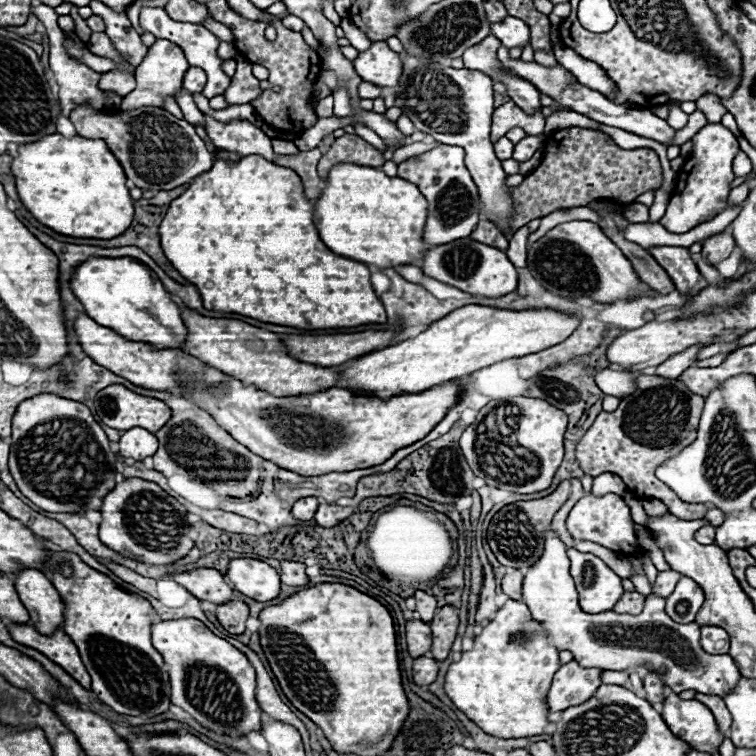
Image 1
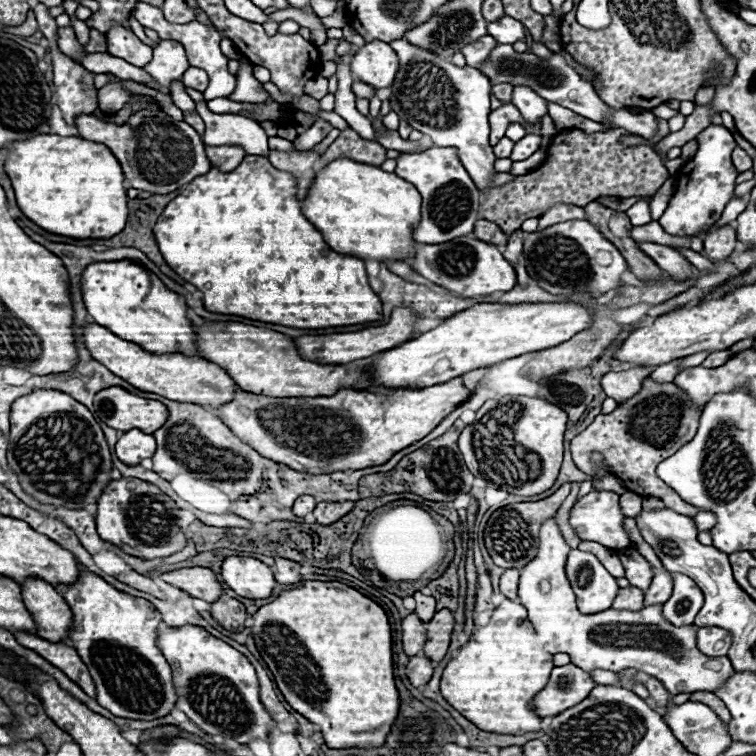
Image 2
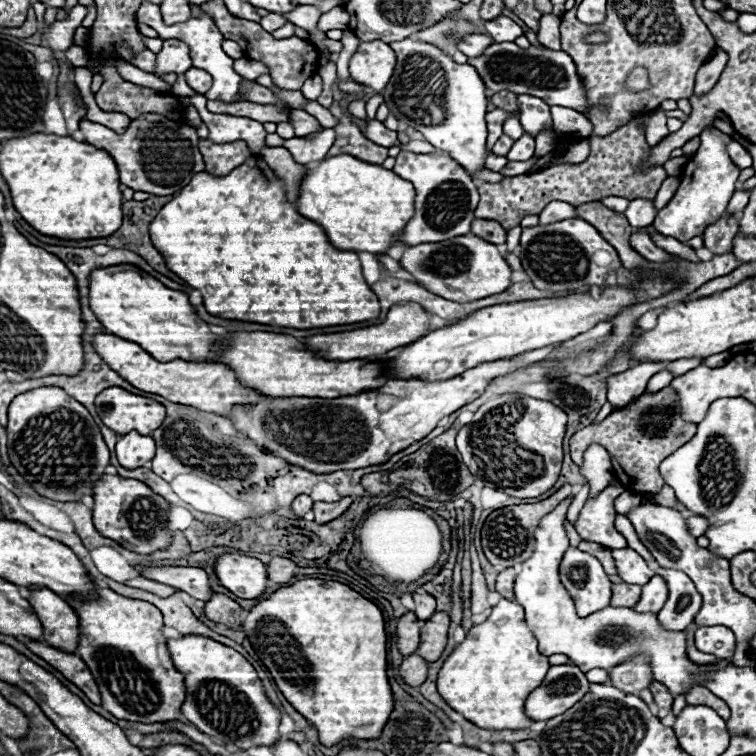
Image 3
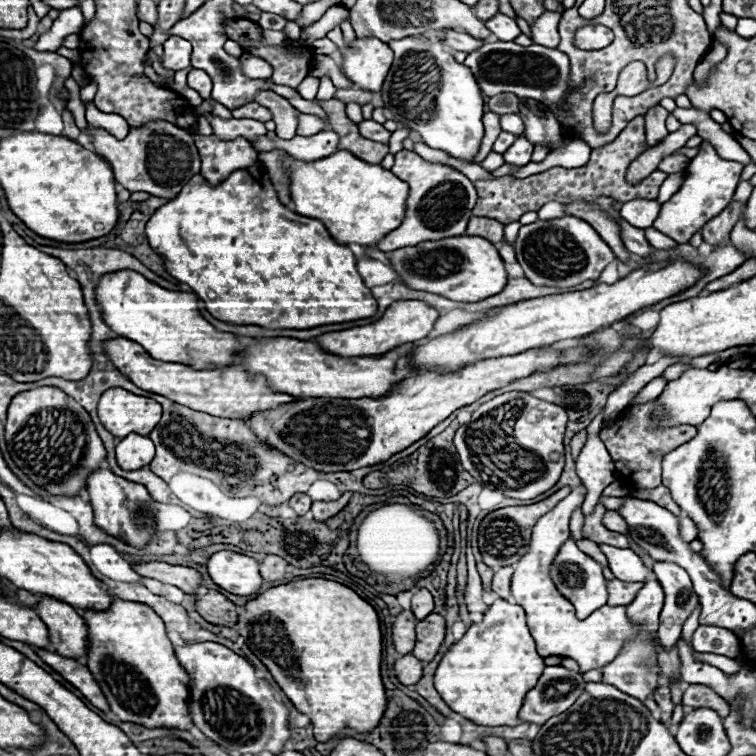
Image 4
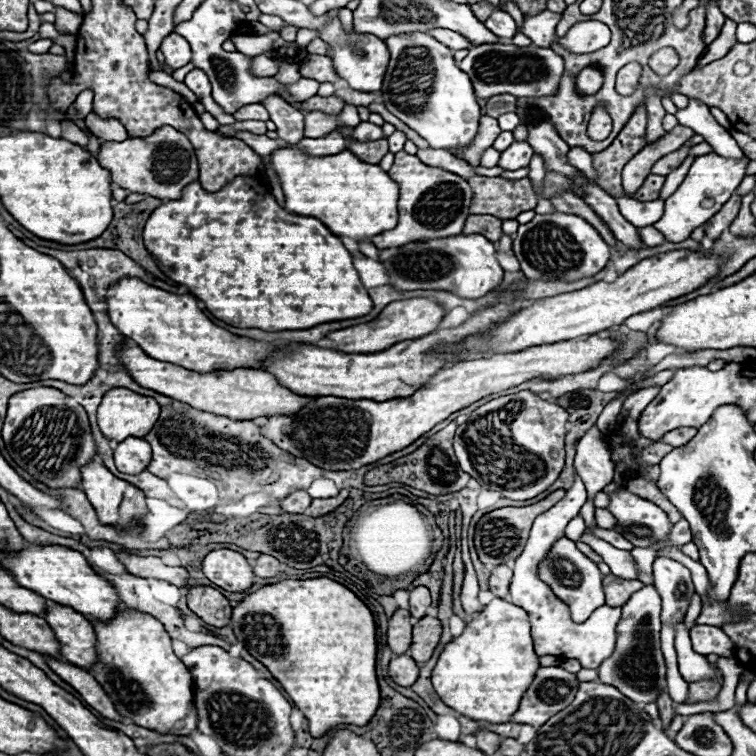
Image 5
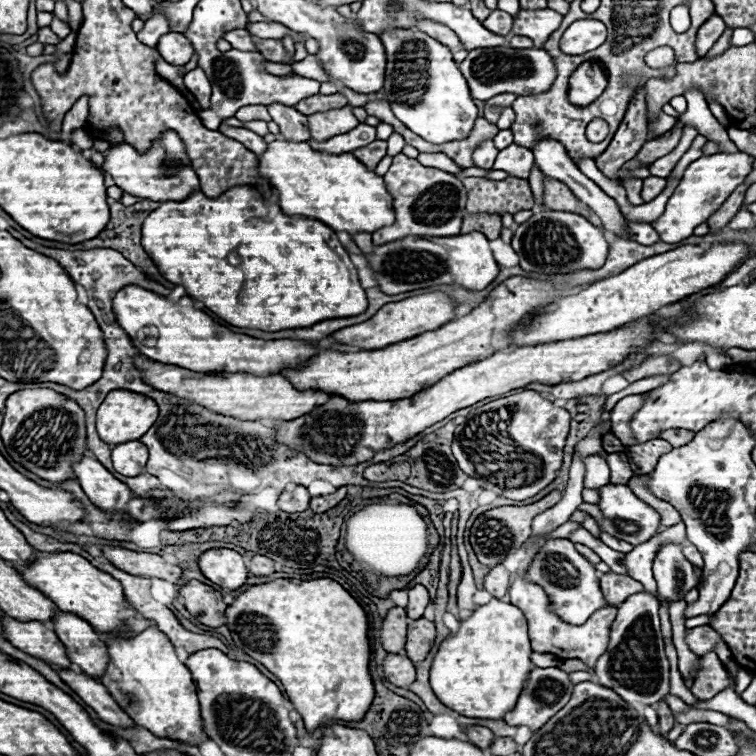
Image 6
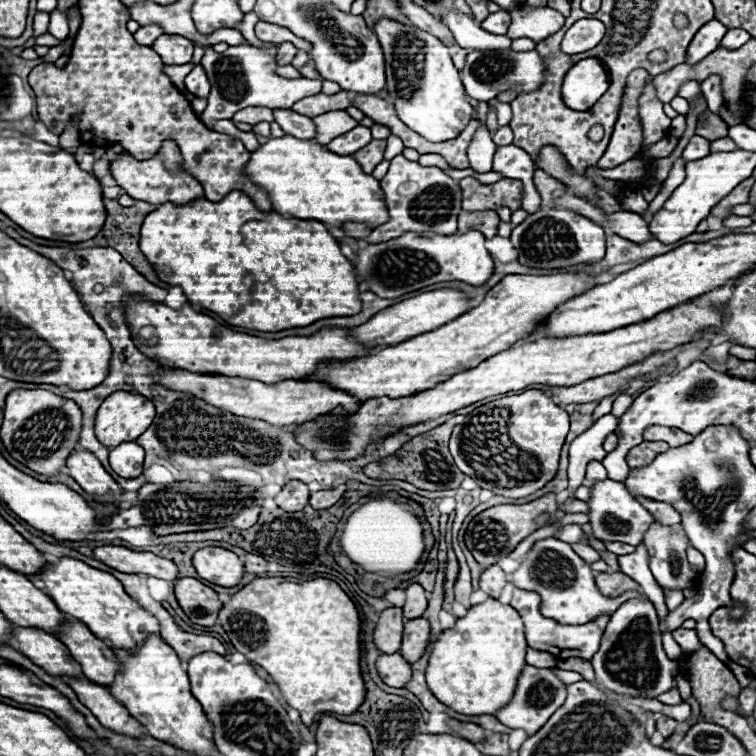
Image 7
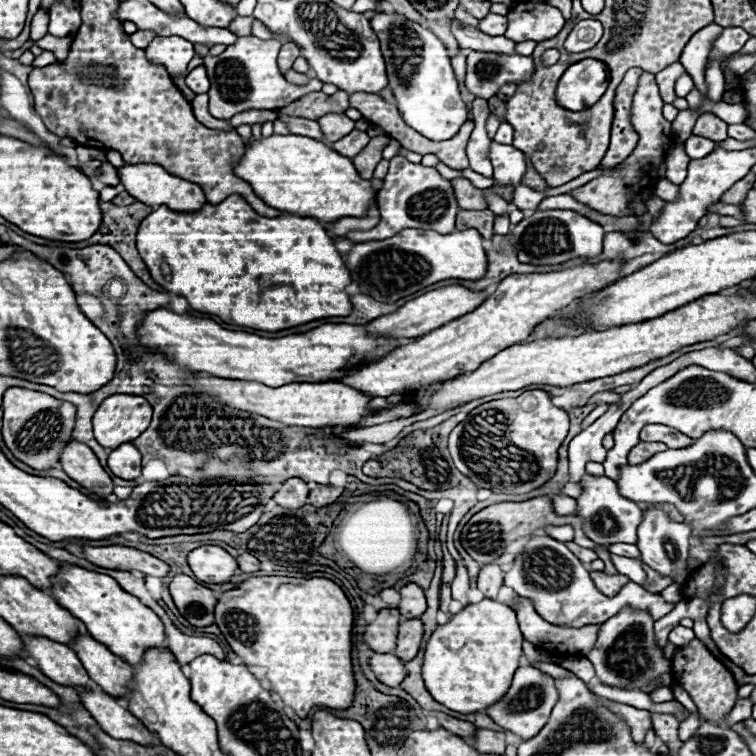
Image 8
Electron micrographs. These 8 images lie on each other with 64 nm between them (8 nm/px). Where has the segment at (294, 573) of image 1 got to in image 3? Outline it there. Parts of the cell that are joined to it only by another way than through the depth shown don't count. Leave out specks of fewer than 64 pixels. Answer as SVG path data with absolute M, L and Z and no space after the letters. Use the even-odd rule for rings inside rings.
M272 556L272 560L266 564L268 580L278 582L278 584L286 584L294 576L294 568L296 568L296 564L292 560L286 560L286 558L280 558L280 556Z

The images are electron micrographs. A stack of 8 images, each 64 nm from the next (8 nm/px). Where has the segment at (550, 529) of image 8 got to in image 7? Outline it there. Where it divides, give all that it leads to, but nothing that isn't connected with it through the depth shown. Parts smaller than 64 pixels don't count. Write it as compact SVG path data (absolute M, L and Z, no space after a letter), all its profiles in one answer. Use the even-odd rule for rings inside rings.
M568 524L568 526L562 526L562 528L560 528L560 532L556 534L556 538L558 538L558 540L566 540L568 544L578 542L578 540L580 540L580 536L582 536L582 528L580 528L578 524Z

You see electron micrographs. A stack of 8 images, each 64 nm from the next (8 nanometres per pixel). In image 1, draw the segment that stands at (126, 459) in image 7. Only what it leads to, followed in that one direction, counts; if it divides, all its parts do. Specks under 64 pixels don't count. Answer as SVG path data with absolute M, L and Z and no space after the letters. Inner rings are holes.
M144 428L126 430L118 442L118 454L122 458L132 458L136 462L140 462L148 456L154 456L156 450L158 450L156 436Z

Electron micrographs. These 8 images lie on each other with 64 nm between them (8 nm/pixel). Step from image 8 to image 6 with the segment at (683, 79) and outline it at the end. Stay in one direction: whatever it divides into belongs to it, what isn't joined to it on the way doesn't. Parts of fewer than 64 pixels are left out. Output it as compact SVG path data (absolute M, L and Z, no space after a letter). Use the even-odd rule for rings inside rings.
M690 88L690 92L684 92L684 98L688 100L688 110L684 114L680 114L678 118L684 124L692 124L708 140L718 142L722 152L738 152L734 142L730 142L726 128L710 114L702 92L698 92L698 88Z

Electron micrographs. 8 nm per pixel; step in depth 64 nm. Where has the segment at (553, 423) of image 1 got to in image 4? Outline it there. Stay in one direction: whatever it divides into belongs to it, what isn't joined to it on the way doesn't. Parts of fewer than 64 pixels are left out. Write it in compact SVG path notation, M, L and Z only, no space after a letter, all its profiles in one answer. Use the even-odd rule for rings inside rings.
M522 392L522 400L524 400L524 408L522 408L522 414L516 418L512 436L520 448L526 448L528 452L536 450L538 456L542 456L542 462L546 464L546 476L542 476L542 480L534 480L534 484L530 484L530 498L536 498L538 494L550 490L562 474L562 468L564 468L564 444L562 444L562 440L564 440L564 430L566 430L568 418L566 418L564 408L558 408L552 402L534 398L528 392Z

